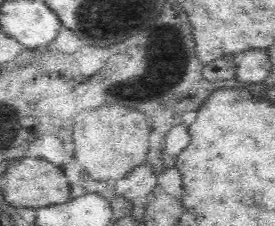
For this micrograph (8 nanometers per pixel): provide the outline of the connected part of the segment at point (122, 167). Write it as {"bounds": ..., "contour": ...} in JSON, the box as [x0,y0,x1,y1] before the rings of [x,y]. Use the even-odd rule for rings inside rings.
{"bounds":[73,105,151,181],"contour":[[[105,105],[99,109],[91,109],[85,117],[78,115],[75,121],[79,123],[74,123],[73,129],[75,157],[85,167],[86,176],[101,181],[116,181],[147,161],[151,135],[151,127],[147,125],[148,118],[141,111],[133,111],[123,105]]]}

